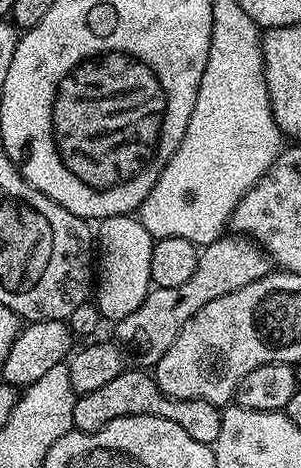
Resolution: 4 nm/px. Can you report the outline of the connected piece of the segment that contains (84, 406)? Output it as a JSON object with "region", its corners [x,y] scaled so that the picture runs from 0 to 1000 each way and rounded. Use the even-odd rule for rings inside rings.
{"region":[[[415,786],[392,810],[365,810],[326,835],[299,835],[256,846],[246,861],[243,910],[269,925],[309,925],[379,895],[405,895],[432,887],[512,887],[538,895],[565,895],[565,904],[591,904],[631,938],[658,938],[658,947],[714,953],[724,921],[738,921],[734,868],[701,865],[671,853],[598,853],[568,848],[525,823],[515,803],[475,786]]]}

